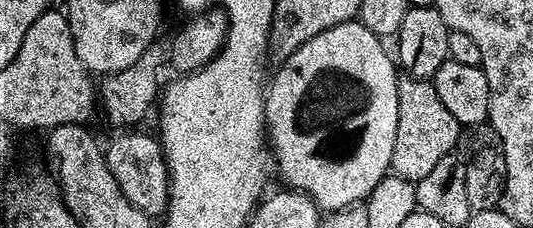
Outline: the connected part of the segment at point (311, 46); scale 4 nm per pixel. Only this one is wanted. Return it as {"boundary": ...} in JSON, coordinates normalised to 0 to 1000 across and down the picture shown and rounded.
{"boundary":[[[675,88],[636,101],[591,154],[591,171],[576,171],[561,224],[533,254],[525,272],[527,307],[503,360],[497,579],[518,754],[527,754],[537,794],[533,807],[544,833],[572,846],[602,925],[679,895],[732,754],[734,662],[741,662],[741,557],[749,539],[749,303],[722,197],[724,184],[689,136]]]}

